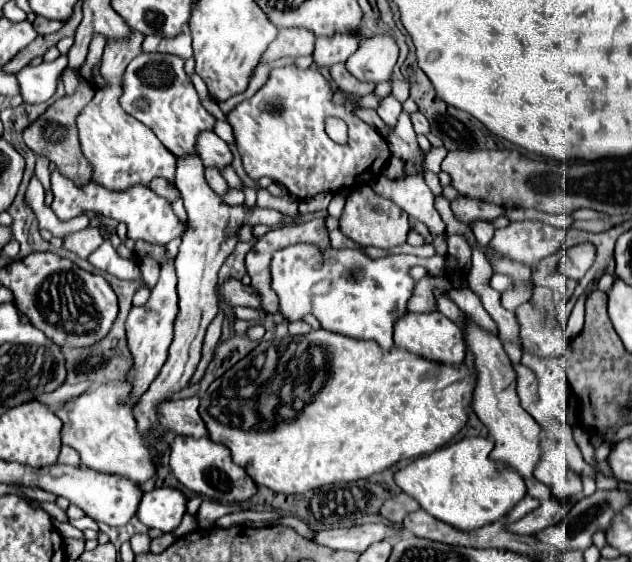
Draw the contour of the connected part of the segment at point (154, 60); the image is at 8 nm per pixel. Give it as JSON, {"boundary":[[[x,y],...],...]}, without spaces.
{"boundary":[[[138,54],[122,76],[120,106],[146,124],[176,158],[198,156],[198,134],[214,130],[216,124],[216,118],[202,106],[196,88],[184,72],[184,60],[172,54]]]}

